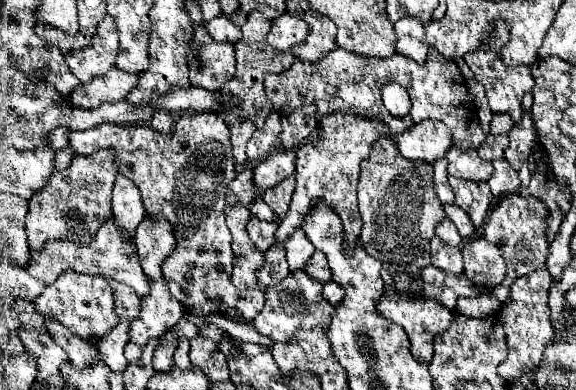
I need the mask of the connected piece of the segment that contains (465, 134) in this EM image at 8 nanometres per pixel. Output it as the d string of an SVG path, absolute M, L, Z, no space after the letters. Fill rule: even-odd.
M337 48L319 62L295 60L289 70L281 74L265 76L265 94L271 100L273 110L277 110L281 116L291 114L299 106L313 104L317 106L317 112L315 112L317 122L325 114L333 114L333 112L357 114L357 116L383 120L385 124L389 124L393 134L405 132L413 124L419 124L421 120L431 118L431 120L441 120L445 126L449 126L453 136L453 146L461 150L473 150L473 148L479 148L481 142L485 142L485 132L481 130L473 96L467 90L467 82L459 66L453 60L447 60L443 54L439 54L433 48L429 48L429 54L423 64L417 64L415 60L403 54L377 58L377 56L359 56L349 50ZM395 80L397 84L407 88L411 96L413 106L405 118L389 114L381 102L381 88Z

